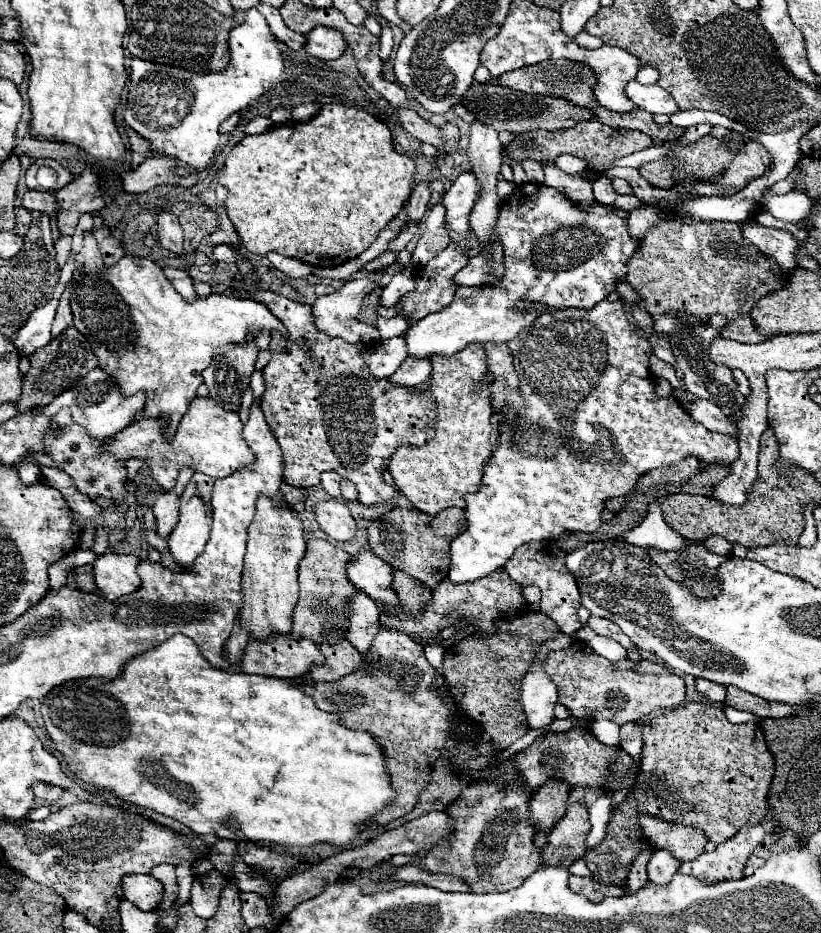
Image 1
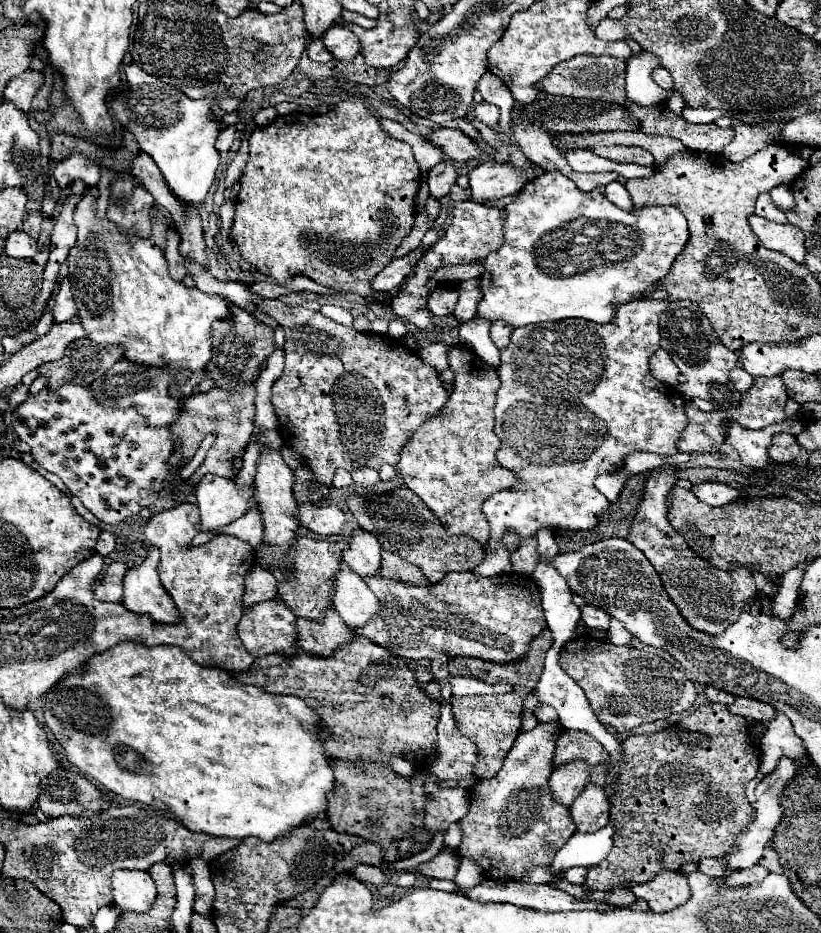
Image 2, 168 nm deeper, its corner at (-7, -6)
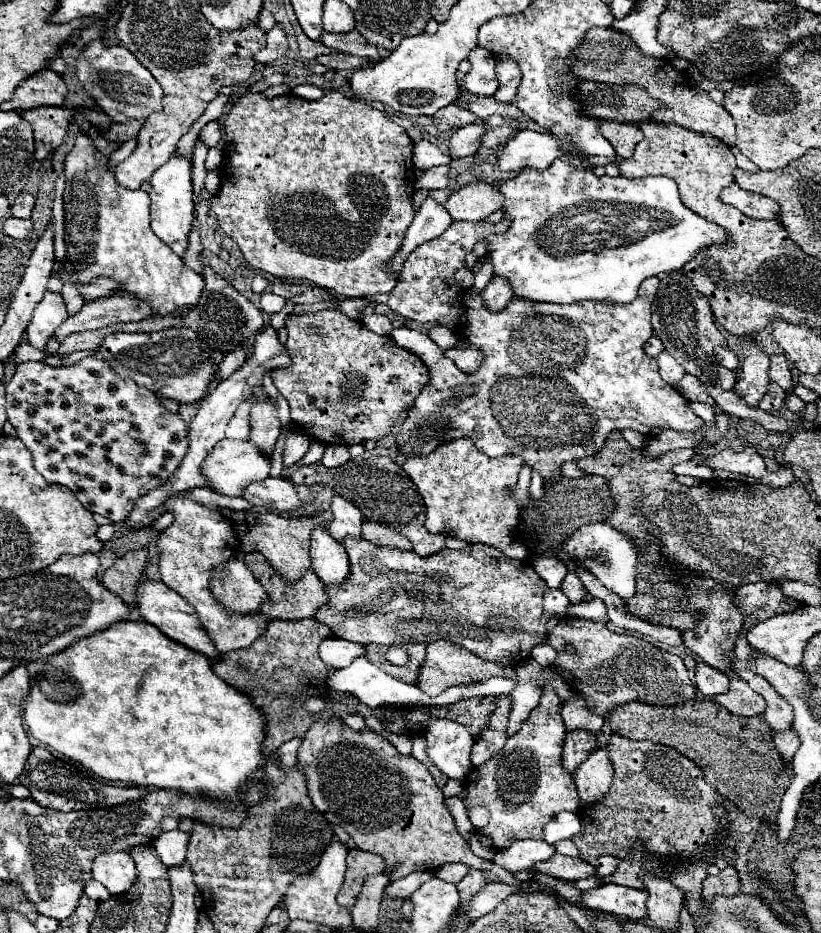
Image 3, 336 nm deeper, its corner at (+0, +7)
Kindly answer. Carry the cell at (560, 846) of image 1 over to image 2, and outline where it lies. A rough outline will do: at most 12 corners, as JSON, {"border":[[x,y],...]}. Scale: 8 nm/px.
{"border":[[588,784],[570,806],[578,832],[596,832],[608,822],[604,790]]}

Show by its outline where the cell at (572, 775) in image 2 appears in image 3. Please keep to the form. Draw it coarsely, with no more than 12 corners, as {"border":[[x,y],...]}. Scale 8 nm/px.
{"border":[[569,731],[563,765],[573,773],[597,749],[597,735]]}

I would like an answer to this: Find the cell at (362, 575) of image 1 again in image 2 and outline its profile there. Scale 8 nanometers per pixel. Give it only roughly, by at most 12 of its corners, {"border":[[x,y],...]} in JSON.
{"border":[[366,530],[352,534],[342,560],[362,578],[378,576],[382,548]]}

